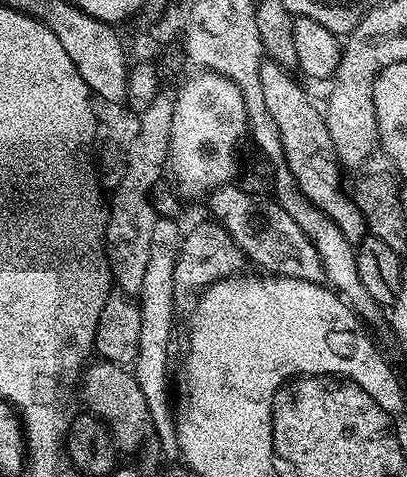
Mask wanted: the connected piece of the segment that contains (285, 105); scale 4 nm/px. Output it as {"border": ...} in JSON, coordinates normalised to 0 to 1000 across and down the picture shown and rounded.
{"border":[[[646,128],[636,143],[641,191],[649,193],[651,224],[678,252],[695,304],[705,350],[730,377],[737,403],[776,432],[786,444],[813,457],[816,468],[843,488],[845,501],[877,512],[902,497],[899,463],[875,436],[867,413],[840,400],[838,365],[845,363],[826,310],[816,302],[816,285],[806,277],[806,260],[794,233],[771,224],[767,208],[752,199],[744,174],[720,164],[705,140],[686,130]]]}

